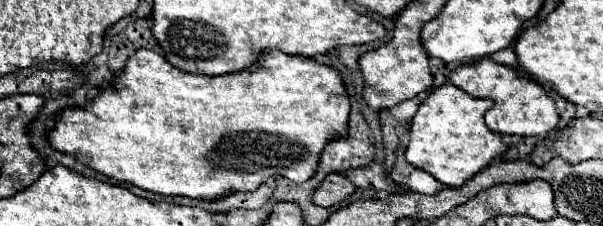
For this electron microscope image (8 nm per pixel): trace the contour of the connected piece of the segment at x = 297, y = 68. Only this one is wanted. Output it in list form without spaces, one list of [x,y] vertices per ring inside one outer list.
[[[140,49],[128,59],[124,73],[116,77],[116,87],[108,85],[106,89],[102,89],[90,101],[88,107],[62,111],[56,119],[54,129],[48,135],[48,139],[58,151],[74,155],[76,159],[80,159],[88,167],[104,173],[106,177],[126,181],[126,183],[132,183],[140,189],[160,193],[160,195],[182,195],[182,197],[192,197],[192,199],[218,199],[218,197],[224,197],[224,195],[230,195],[236,191],[254,191],[262,183],[266,183],[268,177],[276,177],[276,175],[286,177],[294,183],[302,183],[302,181],[314,177],[318,163],[320,163],[320,153],[326,147],[326,143],[330,143],[332,139],[344,139],[348,135],[348,115],[350,115],[350,99],[348,99],[342,75],[336,69],[322,65],[322,63],[316,63],[310,57],[288,55],[288,53],[284,55],[278,49],[272,49],[268,53],[262,53],[258,63],[246,71],[230,73],[230,75],[222,75],[222,77],[210,77],[210,75],[180,71],[168,59],[158,55],[156,51]]]

